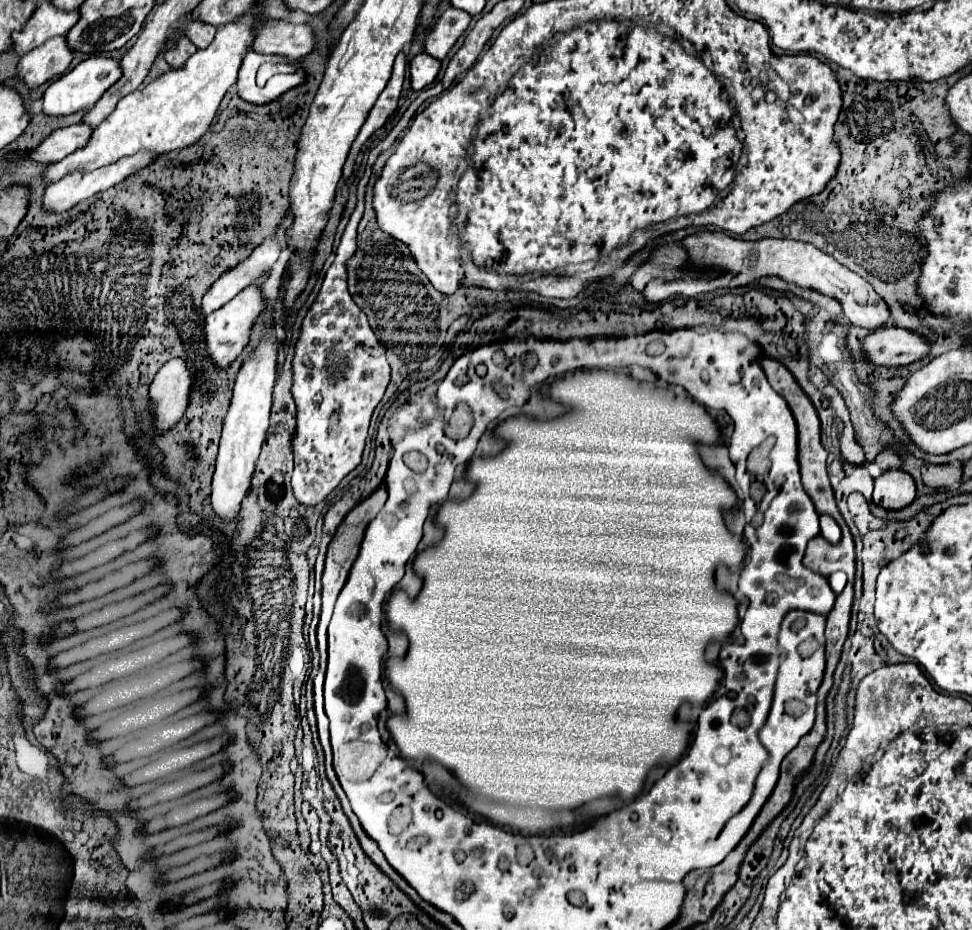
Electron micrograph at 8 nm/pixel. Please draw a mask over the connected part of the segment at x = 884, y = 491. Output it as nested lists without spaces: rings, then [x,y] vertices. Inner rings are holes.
[[[885,471],[875,479],[873,501],[885,509],[901,509],[915,499],[915,481],[905,471]]]

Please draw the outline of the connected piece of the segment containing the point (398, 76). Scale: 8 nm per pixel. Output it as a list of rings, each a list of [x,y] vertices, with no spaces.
[[[401,51],[401,53],[397,55],[397,59],[395,59],[393,75],[391,75],[387,87],[385,87],[383,93],[377,97],[377,101],[375,101],[375,105],[373,105],[373,109],[371,109],[365,125],[361,127],[361,131],[359,131],[359,135],[357,135],[351,151],[349,151],[349,157],[347,157],[347,163],[345,163],[343,171],[353,171],[355,159],[357,159],[361,147],[365,145],[365,141],[367,141],[377,129],[381,129],[381,127],[387,123],[387,119],[393,115],[393,111],[397,109],[397,101],[399,101],[401,87],[403,87],[403,77],[405,77],[405,65],[407,65],[407,53]]]

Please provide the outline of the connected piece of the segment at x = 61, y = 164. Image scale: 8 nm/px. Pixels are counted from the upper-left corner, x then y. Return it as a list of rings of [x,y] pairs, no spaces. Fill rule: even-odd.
[[[259,3],[243,17],[219,27],[213,43],[207,49],[199,49],[195,55],[191,55],[185,67],[169,69],[167,73],[151,81],[145,89],[137,89],[125,95],[117,103],[115,111],[99,127],[91,129],[87,125],[69,125],[69,127],[55,129],[43,143],[39,143],[27,155],[11,151],[5,155],[5,161],[17,163],[21,159],[27,159],[31,163],[51,163],[43,171],[43,181],[49,185],[69,175],[69,171],[93,171],[97,167],[115,163],[121,157],[135,155],[137,151],[153,151],[161,155],[197,143],[209,129],[223,95],[237,79],[241,59],[249,49],[249,43],[253,41],[253,29],[259,23],[255,19],[257,13],[259,13]],[[79,147],[81,151],[75,151]]]

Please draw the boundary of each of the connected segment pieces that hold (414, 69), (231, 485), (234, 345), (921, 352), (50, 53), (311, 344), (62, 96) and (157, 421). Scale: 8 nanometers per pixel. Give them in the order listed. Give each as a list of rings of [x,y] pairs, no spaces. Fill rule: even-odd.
[[[421,53],[421,55],[413,57],[413,61],[411,61],[411,87],[415,91],[419,91],[419,89],[431,85],[435,81],[439,69],[441,69],[441,61],[433,59],[431,55]]]
[[[263,335],[261,343],[255,351],[243,361],[235,387],[231,407],[223,421],[223,435],[217,455],[217,467],[213,473],[213,493],[211,507],[223,521],[235,521],[241,511],[241,503],[251,489],[251,475],[255,473],[255,461],[261,451],[261,443],[265,439],[269,427],[269,411],[271,411],[271,391],[275,383],[275,365],[277,365],[277,347],[267,341],[269,335]]]
[[[253,283],[253,285],[245,287],[241,293],[237,293],[235,299],[231,299],[221,309],[211,313],[205,319],[205,345],[209,351],[209,363],[213,363],[215,367],[221,367],[221,369],[227,369],[247,349],[249,339],[251,339],[249,333],[251,333],[253,325],[261,319],[263,311],[265,311],[263,289]]]
[[[887,327],[873,331],[863,339],[863,349],[875,365],[911,365],[929,355],[933,343],[905,331],[901,327]]]
[[[53,37],[45,45],[29,51],[21,57],[17,65],[17,79],[27,87],[39,87],[55,75],[65,73],[73,59],[71,49],[65,43],[65,37]]]
[[[367,175],[359,183],[357,207],[341,237],[339,257],[325,273],[321,291],[303,319],[291,363],[291,390],[297,405],[297,427],[291,439],[294,457],[291,483],[295,499],[303,505],[321,503],[341,479],[361,463],[371,415],[391,379],[385,349],[377,341],[367,315],[355,305],[347,291],[345,263],[357,249],[357,225],[365,209],[365,189]]]
[[[93,55],[81,63],[77,63],[77,67],[73,67],[69,73],[61,75],[59,79],[55,79],[43,93],[43,115],[49,117],[67,117],[79,111],[87,111],[89,107],[93,107],[101,95],[121,77],[119,71],[119,59],[111,59],[111,57],[103,57],[103,55]]]
[[[183,359],[167,361],[149,387],[153,427],[159,433],[175,427],[189,405],[189,387],[193,387],[193,371]]]

